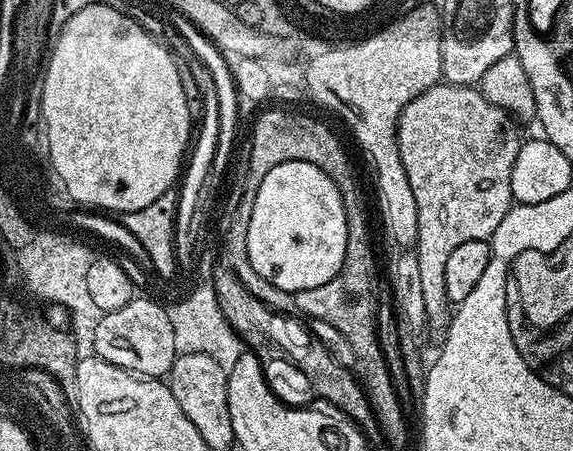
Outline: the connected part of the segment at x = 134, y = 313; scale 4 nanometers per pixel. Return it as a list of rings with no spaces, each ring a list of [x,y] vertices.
[[[141,295],[134,296],[127,307],[119,307],[119,311],[111,311],[99,319],[91,349],[107,363],[118,365],[128,373],[154,379],[164,378],[178,355],[175,331],[171,331],[166,306],[157,301],[148,301]]]

